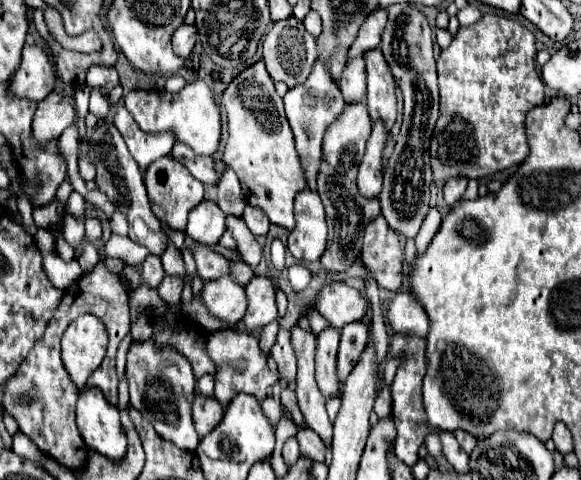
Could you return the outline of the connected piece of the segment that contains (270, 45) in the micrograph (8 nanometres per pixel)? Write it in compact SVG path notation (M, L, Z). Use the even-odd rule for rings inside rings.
M294 17L274 23L270 33L262 39L262 49L264 49L266 71L270 73L274 83L282 81L288 85L288 89L292 89L296 87L296 83L304 83L304 79L308 79L308 75L312 73L316 61L316 43L314 37L306 33L304 23L296 21Z

